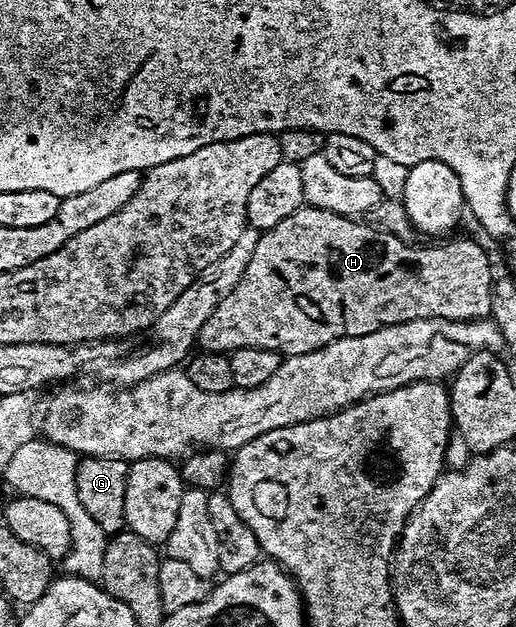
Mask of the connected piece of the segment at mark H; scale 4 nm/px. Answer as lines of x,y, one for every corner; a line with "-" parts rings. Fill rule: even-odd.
304,206
293,214
289,214
289,218
285,218
285,222
277,222
277,226
266,229
259,237
257,250
253,250
253,258
249,258
249,266
245,266
245,274
241,278
241,282
237,282
237,286
223,299
221,306
217,306
217,310
213,310
213,314
209,314
209,322
205,322
205,326
201,326
197,341
198,347
205,352
230,354
236,352
238,348
257,346
289,357
297,354
309,354
337,338
373,334
373,330
383,328
386,324
400,324
421,318
481,320
491,316
495,280
493,275
491,276
491,260
487,257
486,250
477,241
451,240
448,244
431,242
428,243
431,244
428,248
414,248
416,246
414,243
397,238
383,228
376,228
370,222
362,224
363,222
362,219
342,216
333,210

